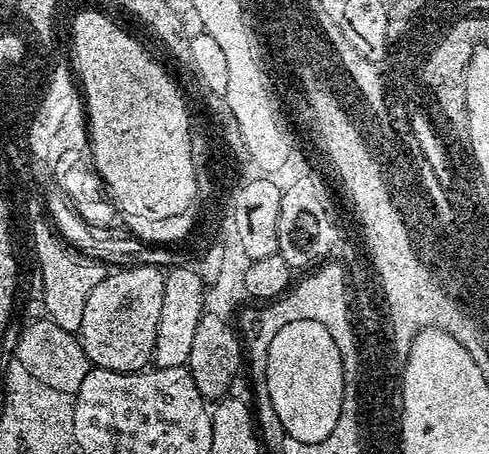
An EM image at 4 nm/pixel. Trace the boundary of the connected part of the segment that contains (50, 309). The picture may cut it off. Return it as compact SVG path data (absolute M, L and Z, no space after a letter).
M42 217L33 223L31 242L41 252L41 266L44 270L43 283L39 286L41 299L45 302L44 314L59 329L80 332L83 325L83 308L87 305L87 297L95 290L95 285L103 281L111 273L93 253L86 253L72 243L65 242L55 230L48 218Z

